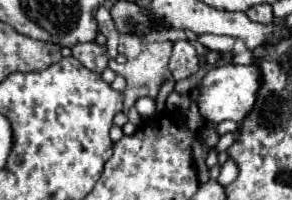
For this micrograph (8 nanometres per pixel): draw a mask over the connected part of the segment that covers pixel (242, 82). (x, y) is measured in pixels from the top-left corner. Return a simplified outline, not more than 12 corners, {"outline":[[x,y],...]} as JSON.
{"outline":[[257,65],[213,67],[199,111],[211,123],[241,123],[261,87]]}

